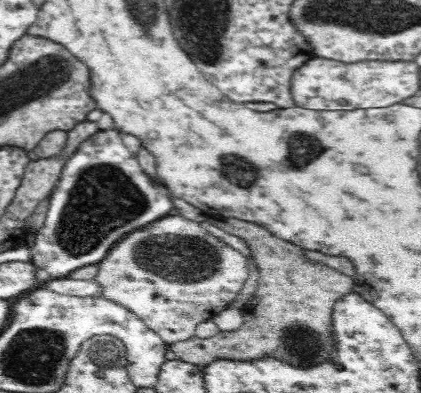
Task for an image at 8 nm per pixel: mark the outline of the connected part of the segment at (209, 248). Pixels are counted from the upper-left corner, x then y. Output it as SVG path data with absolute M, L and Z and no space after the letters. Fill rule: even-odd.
M174 213L168 214L166 217L160 218L140 229L135 229L124 238L114 243L112 248L107 252L106 257L98 263L97 266L98 273L95 274L92 281L94 281L95 286L98 286L98 295L104 299L108 299L111 303L116 303L118 306L126 308L131 314L136 315L136 317L138 317L143 324L146 324L146 327L150 328L150 331L154 332L155 335L157 335L167 346L194 338L196 326L198 326L200 322L210 320L210 318L213 319L219 312L229 308L228 304L230 304L230 302L236 298L236 294L242 290L244 282L248 280L249 275L248 258L244 257L239 251L233 249L230 245L223 243L218 238L212 236L212 234L205 232L199 226L198 222Z

